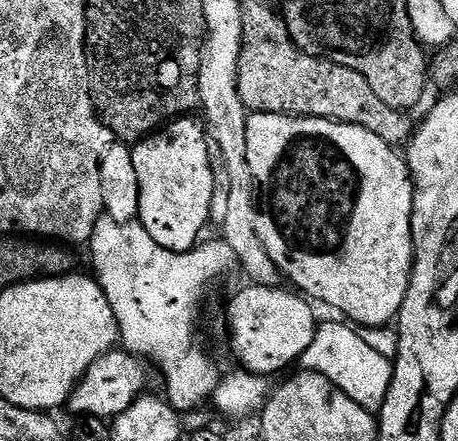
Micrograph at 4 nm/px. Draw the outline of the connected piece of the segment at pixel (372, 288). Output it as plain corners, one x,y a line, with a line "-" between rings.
251,114
247,119
247,159
257,191
261,244
265,244
265,252
269,252
273,264
277,264
280,275
286,281
288,278
296,291
316,303
319,301
332,306
339,313
336,315
350,320
355,326
385,326
394,323
411,283
411,268
415,261
415,245
411,239
415,185
404,155
396,147
381,140
381,136
373,136
373,132
353,124
320,118
297,118
294,114

